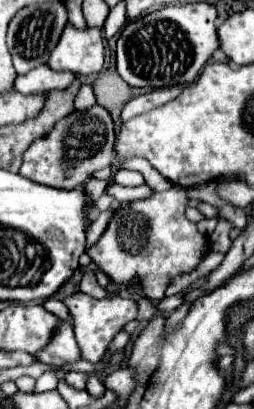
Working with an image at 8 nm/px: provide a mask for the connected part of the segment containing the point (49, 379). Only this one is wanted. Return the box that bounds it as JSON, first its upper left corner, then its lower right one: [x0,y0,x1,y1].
[35,373,57,393]

